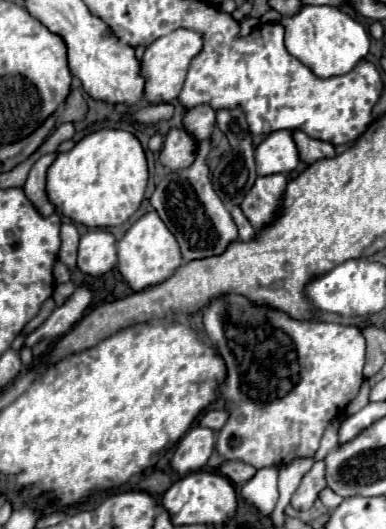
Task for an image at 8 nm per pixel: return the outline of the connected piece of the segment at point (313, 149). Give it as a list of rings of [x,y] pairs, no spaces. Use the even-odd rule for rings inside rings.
[[[299,130],[293,132],[293,138],[295,138],[297,150],[299,150],[299,158],[305,164],[313,164],[313,162],[317,162],[321,158],[333,158],[335,156],[335,148],[329,142],[313,140],[313,138],[309,138],[307,134],[303,134]]]

